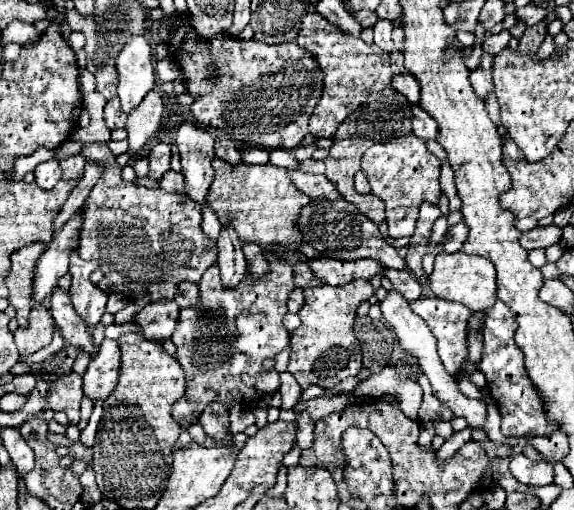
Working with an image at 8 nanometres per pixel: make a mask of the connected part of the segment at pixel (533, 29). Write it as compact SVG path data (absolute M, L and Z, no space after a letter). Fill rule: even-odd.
M544 20L539 24L533 24L533 26L527 26L525 34L521 36L519 40L519 50L521 52L529 52L529 54L535 54L537 48L541 46L543 38L545 38L547 25Z

